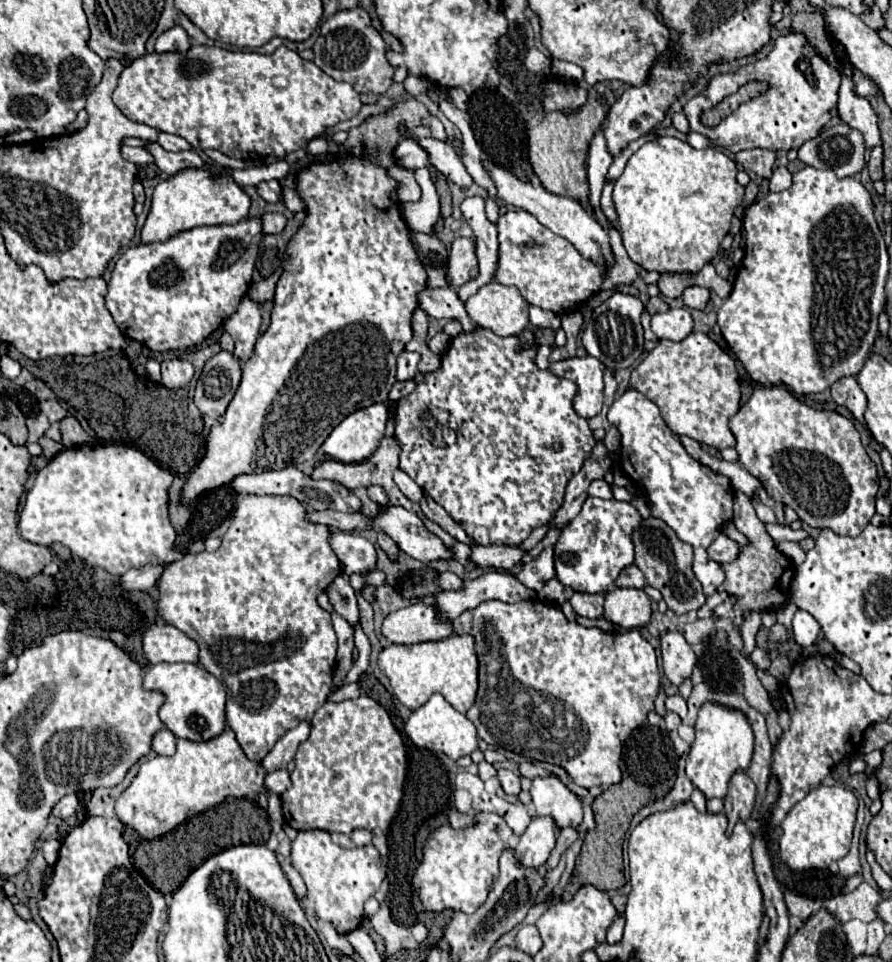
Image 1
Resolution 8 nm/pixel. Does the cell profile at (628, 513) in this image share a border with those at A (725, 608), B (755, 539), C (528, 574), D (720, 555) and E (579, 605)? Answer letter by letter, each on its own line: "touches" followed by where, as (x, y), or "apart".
A: apart
B: apart
C: touches (553, 561)
D: apart
E: touches (589, 593)

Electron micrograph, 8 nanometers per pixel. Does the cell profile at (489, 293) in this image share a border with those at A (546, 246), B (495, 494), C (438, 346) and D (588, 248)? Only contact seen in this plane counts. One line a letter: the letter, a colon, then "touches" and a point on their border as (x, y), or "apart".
A: touches (515, 287)
B: touches (495, 333)
C: apart
D: apart

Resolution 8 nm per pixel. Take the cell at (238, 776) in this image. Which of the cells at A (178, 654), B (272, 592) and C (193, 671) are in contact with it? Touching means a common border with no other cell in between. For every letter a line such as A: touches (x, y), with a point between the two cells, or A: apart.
A: apart
B: touches (241, 747)
C: touches (201, 740)

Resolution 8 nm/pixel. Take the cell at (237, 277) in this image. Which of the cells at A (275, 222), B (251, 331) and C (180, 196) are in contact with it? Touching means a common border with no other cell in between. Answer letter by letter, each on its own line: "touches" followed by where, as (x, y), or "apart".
A: touches (261, 226)
B: touches (235, 310)
C: touches (190, 229)

